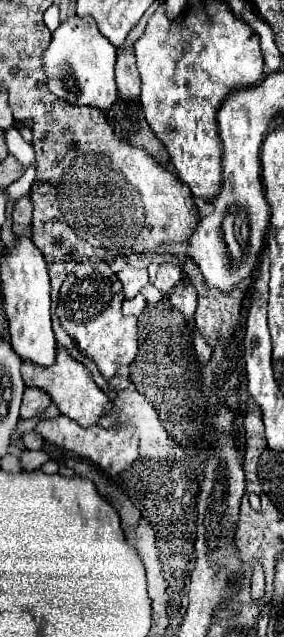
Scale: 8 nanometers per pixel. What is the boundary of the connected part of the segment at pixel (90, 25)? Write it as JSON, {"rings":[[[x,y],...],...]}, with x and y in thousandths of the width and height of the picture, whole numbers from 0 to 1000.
{"rings":[[[236,27],[208,46],[187,52],[187,61],[151,86],[151,105],[173,121],[173,140],[264,165],[349,168],[384,174],[412,159],[405,140],[405,74],[377,58],[342,49],[342,39],[320,27]]]}

